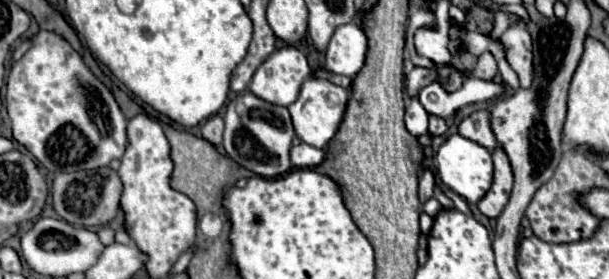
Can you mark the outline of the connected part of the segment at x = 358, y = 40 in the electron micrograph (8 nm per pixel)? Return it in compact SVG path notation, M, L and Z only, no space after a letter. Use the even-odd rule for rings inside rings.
M355 23L341 25L335 29L331 37L331 59L327 59L325 67L333 73L353 77L363 67L365 53L367 53L365 31Z

